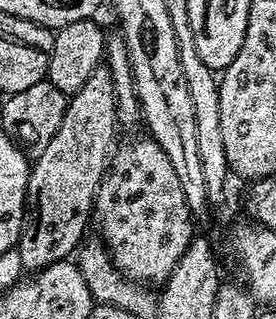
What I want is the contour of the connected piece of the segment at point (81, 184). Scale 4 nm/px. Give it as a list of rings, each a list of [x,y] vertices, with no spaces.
[[[100,64],[95,67],[94,70],[91,71],[90,74],[84,77],[83,82],[79,85],[79,89],[75,91],[74,94],[70,95],[69,101],[67,103],[67,107],[65,108],[65,116],[61,120],[61,128],[57,128],[57,132],[53,132],[53,140],[49,140],[49,144],[45,144],[45,152],[41,152],[38,156],[30,163],[31,175],[27,177],[27,205],[23,212],[23,227],[21,228],[21,232],[19,233],[19,244],[17,249],[21,252],[21,264],[23,265],[24,271],[34,272],[37,270],[44,270],[49,264],[53,264],[54,262],[62,262],[64,260],[70,259],[72,255],[76,253],[77,247],[84,241],[85,235],[83,233],[86,232],[87,226],[89,230],[89,223],[93,218],[93,211],[95,208],[95,193],[97,192],[97,188],[101,184],[101,180],[103,179],[103,173],[107,171],[107,163],[113,153],[113,145],[111,146],[111,141],[115,138],[115,126],[117,127],[117,115],[115,112],[115,89],[113,88],[113,76],[109,72],[109,68],[106,64]]]

